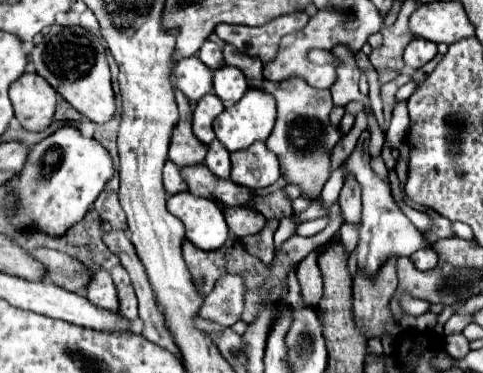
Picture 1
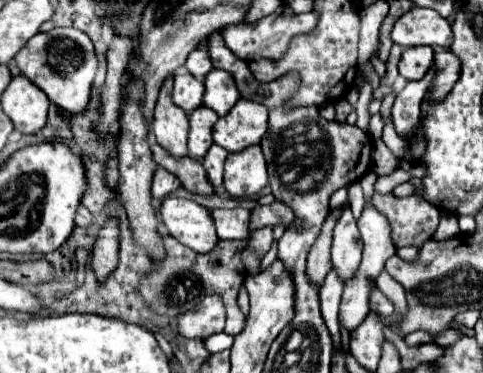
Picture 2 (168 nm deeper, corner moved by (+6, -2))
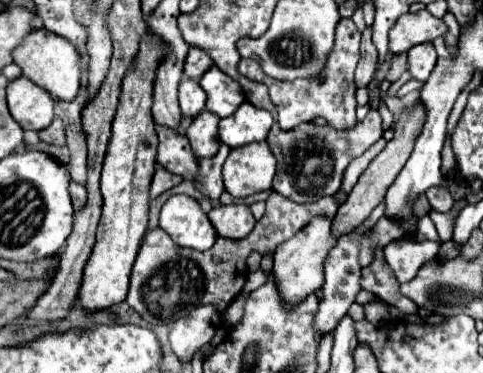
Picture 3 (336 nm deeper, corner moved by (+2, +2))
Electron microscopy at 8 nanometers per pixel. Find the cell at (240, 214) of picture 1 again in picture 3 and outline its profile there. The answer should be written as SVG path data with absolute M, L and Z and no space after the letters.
M219 205L209 211L209 221L221 237L247 237L255 225L255 217L247 205Z

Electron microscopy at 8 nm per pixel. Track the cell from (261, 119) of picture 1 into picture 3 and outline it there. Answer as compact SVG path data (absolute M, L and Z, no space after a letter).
M245 101L231 117L219 121L219 139L231 149L243 147L253 141L265 141L271 125L273 117L267 109L259 109Z

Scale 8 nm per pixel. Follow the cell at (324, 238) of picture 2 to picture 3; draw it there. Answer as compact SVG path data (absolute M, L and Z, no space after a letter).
M421 103L411 107L411 109L405 109L403 115L399 117L399 121L395 123L395 135L393 139L385 145L385 149L369 163L369 167L363 171L363 175L359 177L357 185L351 189L351 193L347 195L347 199L339 205L337 209L337 215L333 217L333 225L331 225L331 233L333 237L339 237L343 233L349 233L353 231L355 227L359 227L367 217L369 213L383 201L389 185L395 181L397 173L403 169L405 161L409 159L409 153L413 151L413 141L417 139L417 133L421 131L421 121L425 121L425 117L421 117Z

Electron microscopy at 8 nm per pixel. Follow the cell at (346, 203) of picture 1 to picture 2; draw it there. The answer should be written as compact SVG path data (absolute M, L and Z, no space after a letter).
M347 207L335 225L331 247L331 265L341 281L349 281L349 277L353 277L357 271L357 265L361 263L361 249L363 245L357 223Z

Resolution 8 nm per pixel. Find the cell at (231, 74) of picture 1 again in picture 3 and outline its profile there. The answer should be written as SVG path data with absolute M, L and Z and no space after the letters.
M213 65L203 77L201 77L201 87L207 93L207 105L205 109L213 111L219 117L229 117L237 111L237 107L245 101L243 89L233 81L227 73L217 69Z

